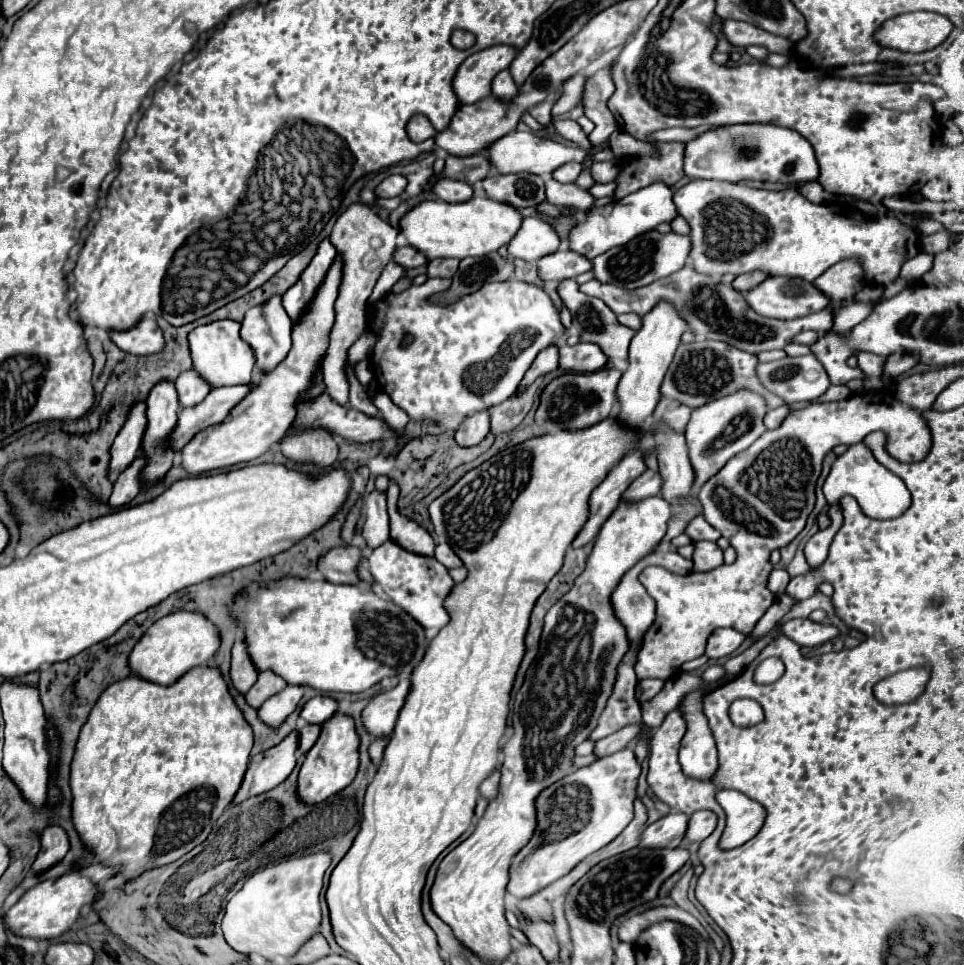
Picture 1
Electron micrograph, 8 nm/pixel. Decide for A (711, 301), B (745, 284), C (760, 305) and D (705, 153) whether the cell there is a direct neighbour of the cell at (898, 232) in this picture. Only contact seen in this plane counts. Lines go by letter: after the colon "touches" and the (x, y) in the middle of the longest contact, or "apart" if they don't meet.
A: touches (698, 270)
B: touches (754, 271)
C: touches (791, 276)
D: touches (714, 179)

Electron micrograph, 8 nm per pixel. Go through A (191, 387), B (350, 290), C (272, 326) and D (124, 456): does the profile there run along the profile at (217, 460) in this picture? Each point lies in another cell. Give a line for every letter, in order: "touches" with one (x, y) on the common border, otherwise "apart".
A: apart
B: touches (333, 309)
C: touches (285, 357)
D: apart

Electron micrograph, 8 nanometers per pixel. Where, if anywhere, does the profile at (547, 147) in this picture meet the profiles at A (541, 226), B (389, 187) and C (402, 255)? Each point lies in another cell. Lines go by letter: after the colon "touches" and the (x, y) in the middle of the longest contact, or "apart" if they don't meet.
A: apart
B: apart
C: apart

